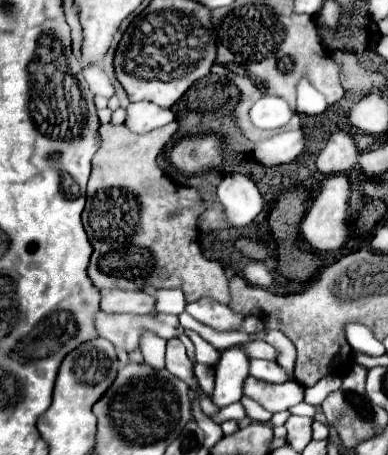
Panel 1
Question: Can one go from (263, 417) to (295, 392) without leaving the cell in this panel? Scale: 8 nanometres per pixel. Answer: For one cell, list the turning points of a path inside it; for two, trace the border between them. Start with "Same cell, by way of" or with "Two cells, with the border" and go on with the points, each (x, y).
Two cells, with the border (244, 396), (253, 399), (254, 401), (256, 401), (256, 403), (259, 403), (264, 409), (266, 409), (266, 411), (269, 411), (273, 414)

